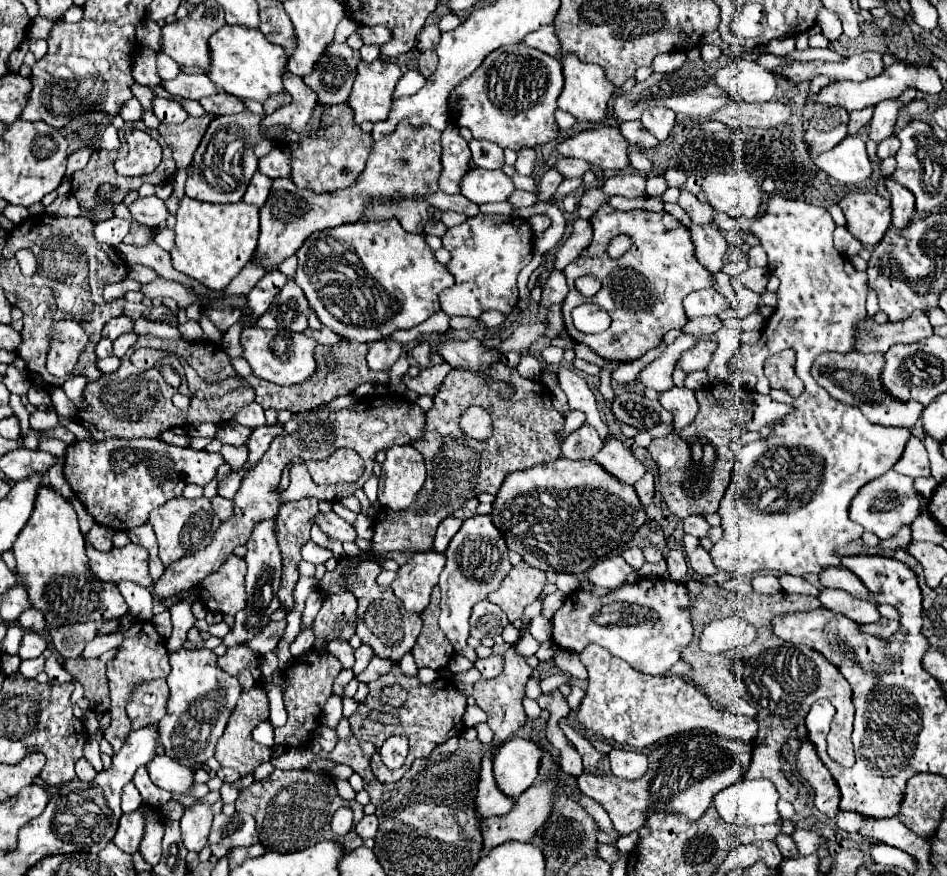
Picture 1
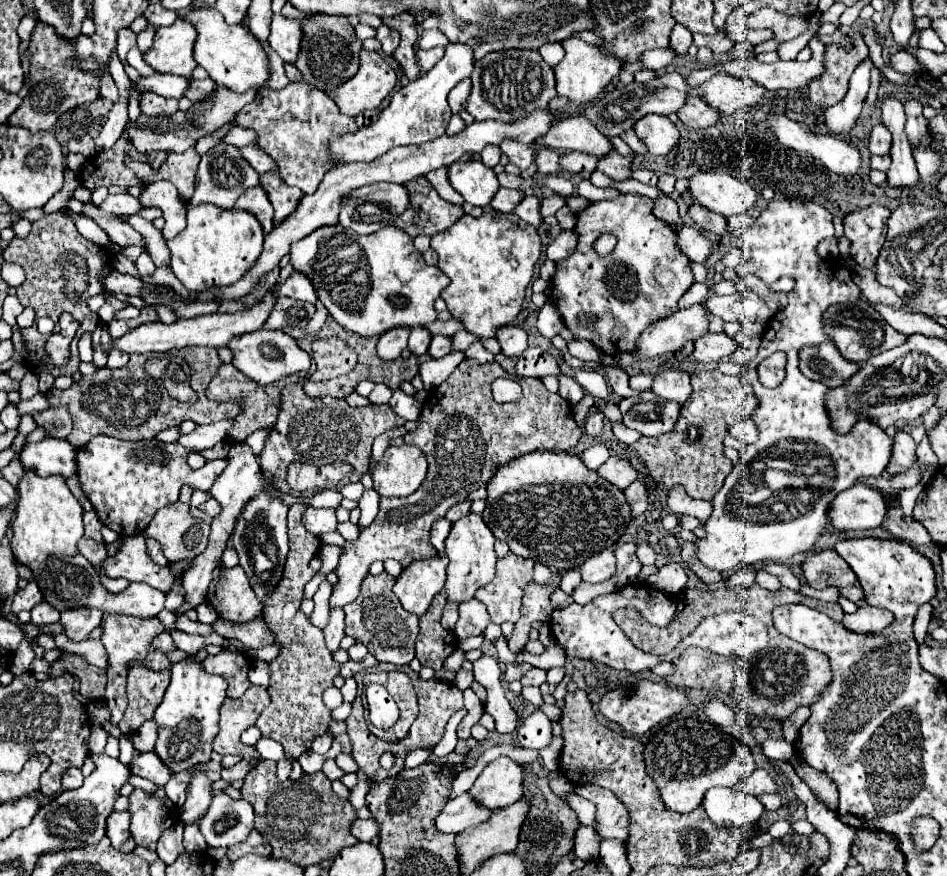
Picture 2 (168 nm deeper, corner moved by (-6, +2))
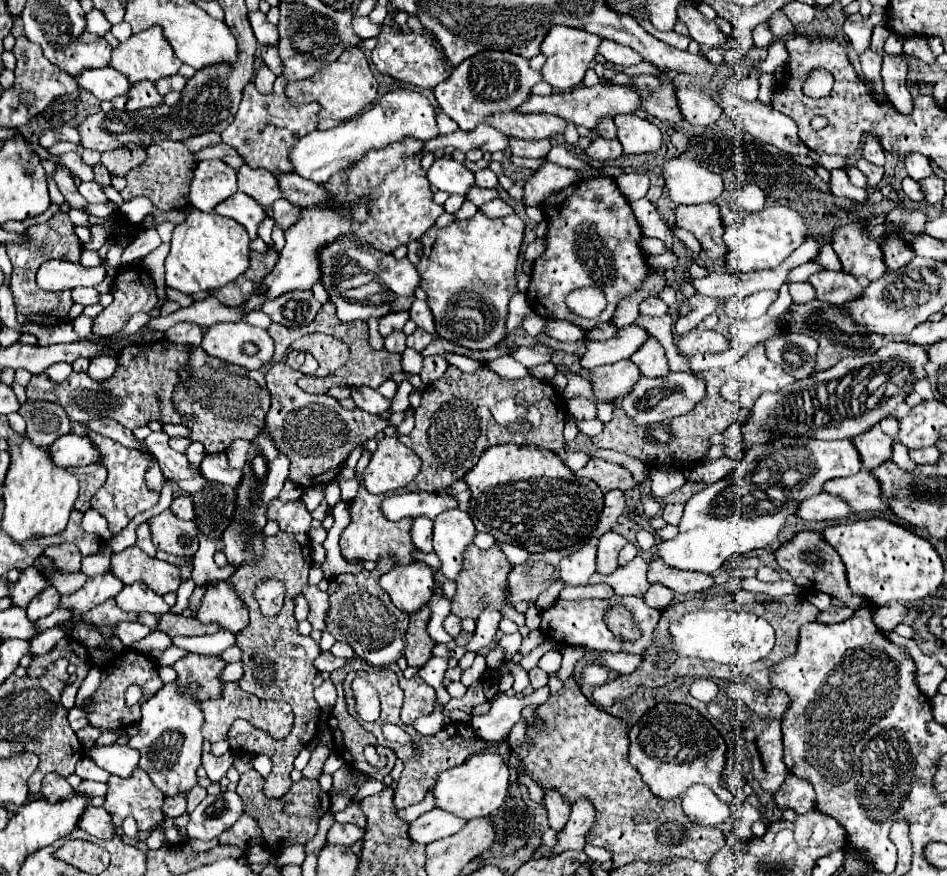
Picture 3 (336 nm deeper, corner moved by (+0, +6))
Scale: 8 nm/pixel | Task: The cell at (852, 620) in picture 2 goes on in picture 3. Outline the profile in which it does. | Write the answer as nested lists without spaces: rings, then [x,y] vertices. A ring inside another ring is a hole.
[[[834,604],[830,610],[824,610],[818,614],[818,622],[822,624],[838,624],[838,622],[844,622],[848,618],[852,618],[854,610],[844,606],[844,604]]]

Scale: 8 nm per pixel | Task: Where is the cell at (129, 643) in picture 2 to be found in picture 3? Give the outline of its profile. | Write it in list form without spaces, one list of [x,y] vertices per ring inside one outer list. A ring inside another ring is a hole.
[[[110,598],[104,604],[100,604],[98,608],[92,608],[90,612],[86,612],[86,618],[82,618],[82,620],[88,622],[88,624],[92,624],[92,626],[108,626],[108,628],[114,628],[122,620],[138,620],[138,614],[134,614],[134,612],[122,612],[116,606],[114,598]]]

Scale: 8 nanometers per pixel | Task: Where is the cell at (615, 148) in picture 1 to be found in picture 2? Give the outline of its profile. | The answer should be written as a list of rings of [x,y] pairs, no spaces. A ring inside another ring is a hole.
[[[582,116],[566,118],[558,124],[554,124],[540,140],[536,140],[538,146],[554,148],[554,150],[580,150],[590,156],[604,156],[612,150],[608,138],[596,130],[592,122],[588,122]]]

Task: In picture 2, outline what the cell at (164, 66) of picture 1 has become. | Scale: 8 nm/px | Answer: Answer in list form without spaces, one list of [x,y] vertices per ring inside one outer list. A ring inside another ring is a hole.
[[[134,46],[128,52],[127,62],[129,65],[134,67],[141,76],[150,76],[156,73],[155,70],[152,70],[152,68],[144,62],[143,56],[137,46]]]

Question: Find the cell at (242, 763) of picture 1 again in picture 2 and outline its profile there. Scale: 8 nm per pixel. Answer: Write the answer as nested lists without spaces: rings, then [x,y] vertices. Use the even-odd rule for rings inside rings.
[[[252,686],[244,696],[238,700],[224,700],[220,706],[220,732],[216,734],[212,748],[214,752],[226,754],[240,754],[244,760],[256,758],[254,746],[244,746],[240,742],[240,734],[254,726],[256,716],[270,704],[270,696],[264,686]]]

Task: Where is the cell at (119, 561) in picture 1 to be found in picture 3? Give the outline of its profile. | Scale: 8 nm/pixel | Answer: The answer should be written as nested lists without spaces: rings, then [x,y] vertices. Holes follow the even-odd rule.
[[[138,546],[112,554],[110,570],[124,584],[134,584],[140,580],[140,582],[146,582],[156,594],[162,594],[162,596],[166,592],[176,592],[182,582],[180,570],[176,566],[170,566],[164,560],[146,556]]]

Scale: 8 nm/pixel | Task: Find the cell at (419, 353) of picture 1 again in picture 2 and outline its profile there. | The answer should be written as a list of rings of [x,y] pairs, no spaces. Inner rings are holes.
[[[412,328],[410,338],[408,338],[408,350],[414,356],[424,356],[428,352],[428,344],[430,344],[432,336],[426,328]]]

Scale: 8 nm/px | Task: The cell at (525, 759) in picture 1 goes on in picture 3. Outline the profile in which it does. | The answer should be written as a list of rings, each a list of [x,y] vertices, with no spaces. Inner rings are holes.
[[[496,752],[474,754],[464,764],[440,774],[434,786],[434,794],[436,806],[454,812],[456,816],[462,816],[466,820],[488,816],[498,810],[508,796],[508,766]]]

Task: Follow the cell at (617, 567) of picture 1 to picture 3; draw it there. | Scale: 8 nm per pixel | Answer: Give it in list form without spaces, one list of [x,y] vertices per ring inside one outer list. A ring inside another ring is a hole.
[[[590,544],[566,556],[560,564],[560,578],[566,584],[574,586],[586,586],[594,572],[596,572],[596,546]]]

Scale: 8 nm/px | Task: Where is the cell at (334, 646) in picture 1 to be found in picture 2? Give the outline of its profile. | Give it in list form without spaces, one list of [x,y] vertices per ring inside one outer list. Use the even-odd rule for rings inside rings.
[[[330,608],[330,620],[324,626],[324,642],[328,650],[338,650],[340,640],[344,638],[344,612],[342,608]]]

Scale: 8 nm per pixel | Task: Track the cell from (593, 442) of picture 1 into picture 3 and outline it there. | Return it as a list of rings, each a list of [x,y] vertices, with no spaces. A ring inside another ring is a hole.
[[[572,398],[566,402],[570,414],[574,414],[578,420],[592,420],[596,418],[596,402],[586,400],[586,398]]]

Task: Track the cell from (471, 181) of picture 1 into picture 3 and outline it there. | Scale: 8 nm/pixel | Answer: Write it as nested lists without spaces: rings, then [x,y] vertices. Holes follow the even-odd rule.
[[[436,158],[426,176],[432,186],[450,194],[466,196],[468,190],[474,186],[474,174],[464,164],[452,158]]]

